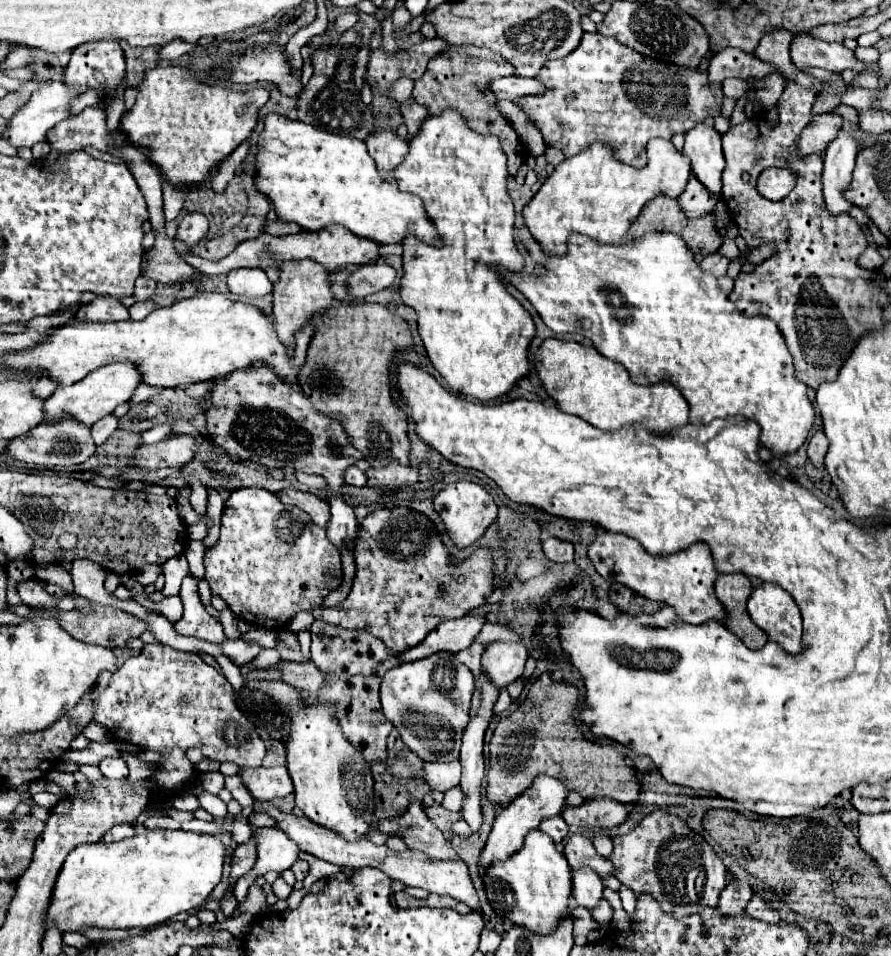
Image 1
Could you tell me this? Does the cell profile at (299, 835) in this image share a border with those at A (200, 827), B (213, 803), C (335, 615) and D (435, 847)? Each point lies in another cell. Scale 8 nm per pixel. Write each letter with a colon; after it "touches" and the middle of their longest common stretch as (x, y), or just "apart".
A: apart
B: apart
C: apart
D: touches (431, 856)

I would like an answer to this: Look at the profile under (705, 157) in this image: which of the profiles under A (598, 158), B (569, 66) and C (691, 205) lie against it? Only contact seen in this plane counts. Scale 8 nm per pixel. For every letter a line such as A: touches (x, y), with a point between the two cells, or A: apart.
A: touches (689, 161)
B: touches (694, 126)
C: touches (704, 186)

